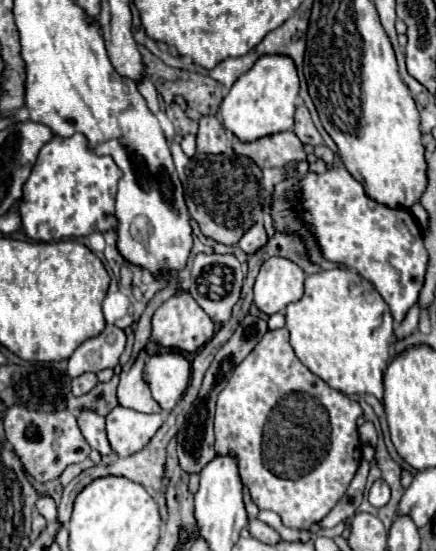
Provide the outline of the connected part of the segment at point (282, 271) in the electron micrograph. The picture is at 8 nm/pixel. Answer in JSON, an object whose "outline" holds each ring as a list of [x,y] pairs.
{"outline":[[[272,257],[258,273],[254,285],[254,305],[266,315],[284,313],[288,303],[300,301],[304,295],[304,271],[288,259]]]}

